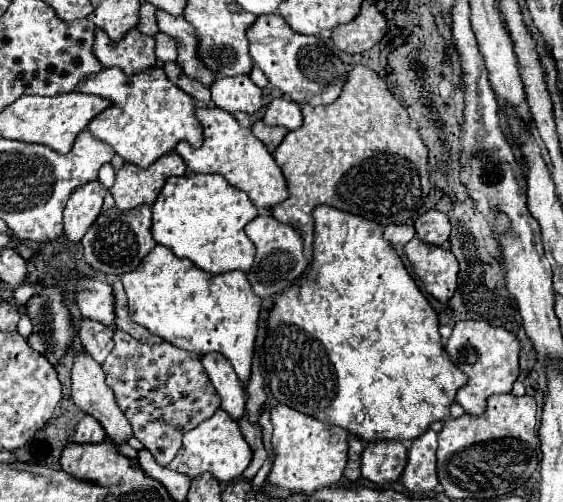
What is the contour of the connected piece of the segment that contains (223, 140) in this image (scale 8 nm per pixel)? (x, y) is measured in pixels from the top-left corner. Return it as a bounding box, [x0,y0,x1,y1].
[175,108,289,214]

